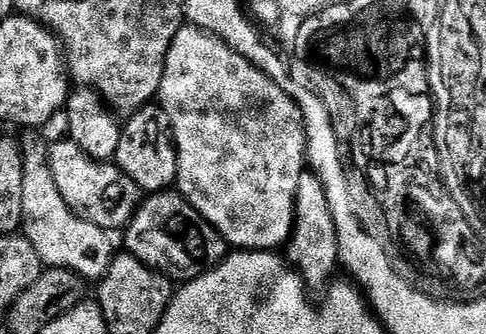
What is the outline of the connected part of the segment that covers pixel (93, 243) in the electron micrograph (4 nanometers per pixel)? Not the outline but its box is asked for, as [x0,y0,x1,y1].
[21,142,115,283]

